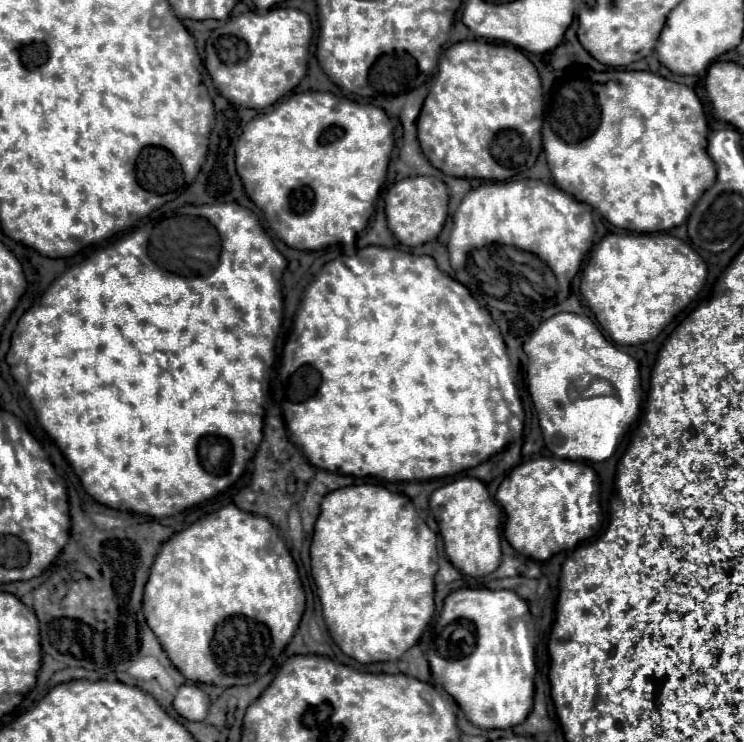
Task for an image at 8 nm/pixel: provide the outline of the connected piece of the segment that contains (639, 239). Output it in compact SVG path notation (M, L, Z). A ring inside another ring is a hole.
M625 233L607 235L591 251L591 257L581 273L580 291L589 309L595 313L603 331L619 345L639 345L655 339L667 323L675 319L701 291L707 275L707 265L697 251L685 241L667 233Z

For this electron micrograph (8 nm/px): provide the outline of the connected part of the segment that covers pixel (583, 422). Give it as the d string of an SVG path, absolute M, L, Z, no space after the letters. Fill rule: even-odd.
M557 313L551 319L543 321L539 329L534 330L529 339L523 345L523 351L529 357L527 365L527 386L533 405L539 413L539 427L545 439L545 447L561 457L561 459L583 459L583 461L605 461L609 459L619 441L623 439L625 431L633 423L633 417L639 411L641 405L641 381L639 381L639 367L637 361L617 349L611 341L605 339L605 335L597 329L597 325L587 317L587 315L577 315L577 313ZM595 379L605 379L613 385L615 393L613 395L603 395L603 397L589 397L589 399L571 399L569 389L581 391L591 385Z

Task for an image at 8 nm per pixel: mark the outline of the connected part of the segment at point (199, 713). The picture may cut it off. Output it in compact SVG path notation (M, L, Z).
M181 685L173 701L175 711L189 721L203 721L209 709L209 695L197 685Z

